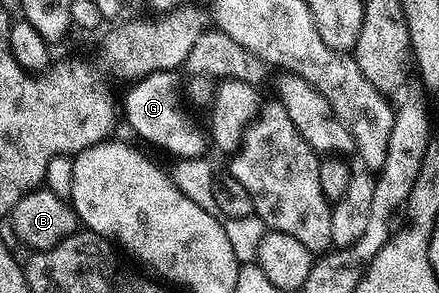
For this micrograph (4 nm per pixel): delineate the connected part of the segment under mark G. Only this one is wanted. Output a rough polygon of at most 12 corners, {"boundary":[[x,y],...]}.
{"boundary":[[178,73],[138,79],[121,110],[135,134],[198,158],[209,146],[187,115]]}

